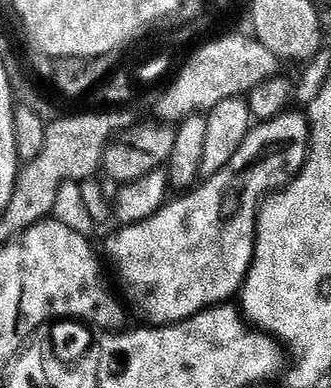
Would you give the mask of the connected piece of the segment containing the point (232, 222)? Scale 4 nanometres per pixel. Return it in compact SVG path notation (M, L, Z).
M283 111L278 117L265 119L258 125L251 127L238 152L220 172L178 197L180 199L165 203L153 217L121 227L117 235L107 240L107 263L116 266L129 309L141 313L148 321L145 323L176 325L212 306L229 303L243 289L256 254L256 218L262 201L299 174L311 147L311 126L301 111Z

